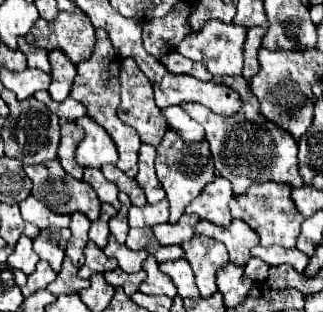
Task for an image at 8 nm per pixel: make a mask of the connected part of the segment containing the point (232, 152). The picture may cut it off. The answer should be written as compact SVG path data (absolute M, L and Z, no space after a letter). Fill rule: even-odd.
M172 51L170 55L162 57L162 63L174 71L174 73L186 73L196 79L204 81L216 81L216 83L226 83L228 87L234 87L238 95L242 95L242 111L238 115L214 115L208 107L202 107L200 103L182 103L182 109L198 121L204 131L206 131L206 141L210 143L212 159L216 165L218 175L228 179L232 183L232 189L236 195L244 195L254 183L266 183L266 181L276 181L276 183L286 183L290 187L302 187L302 177L298 175L298 145L292 135L288 135L284 129L276 127L274 123L262 119L258 113L258 101L250 91L250 85L244 77L218 77L212 75L202 63L196 63L192 59L178 55Z

